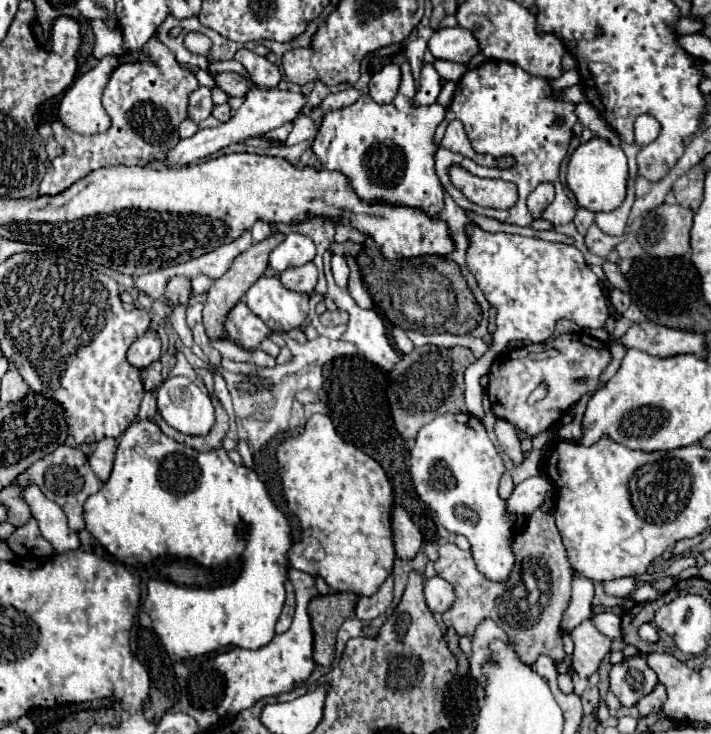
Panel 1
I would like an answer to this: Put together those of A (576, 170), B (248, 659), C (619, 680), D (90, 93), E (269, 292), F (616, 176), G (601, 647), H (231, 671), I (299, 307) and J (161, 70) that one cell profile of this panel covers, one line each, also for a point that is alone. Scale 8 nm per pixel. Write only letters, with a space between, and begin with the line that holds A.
A F
B H
C
D
E I
G
J

